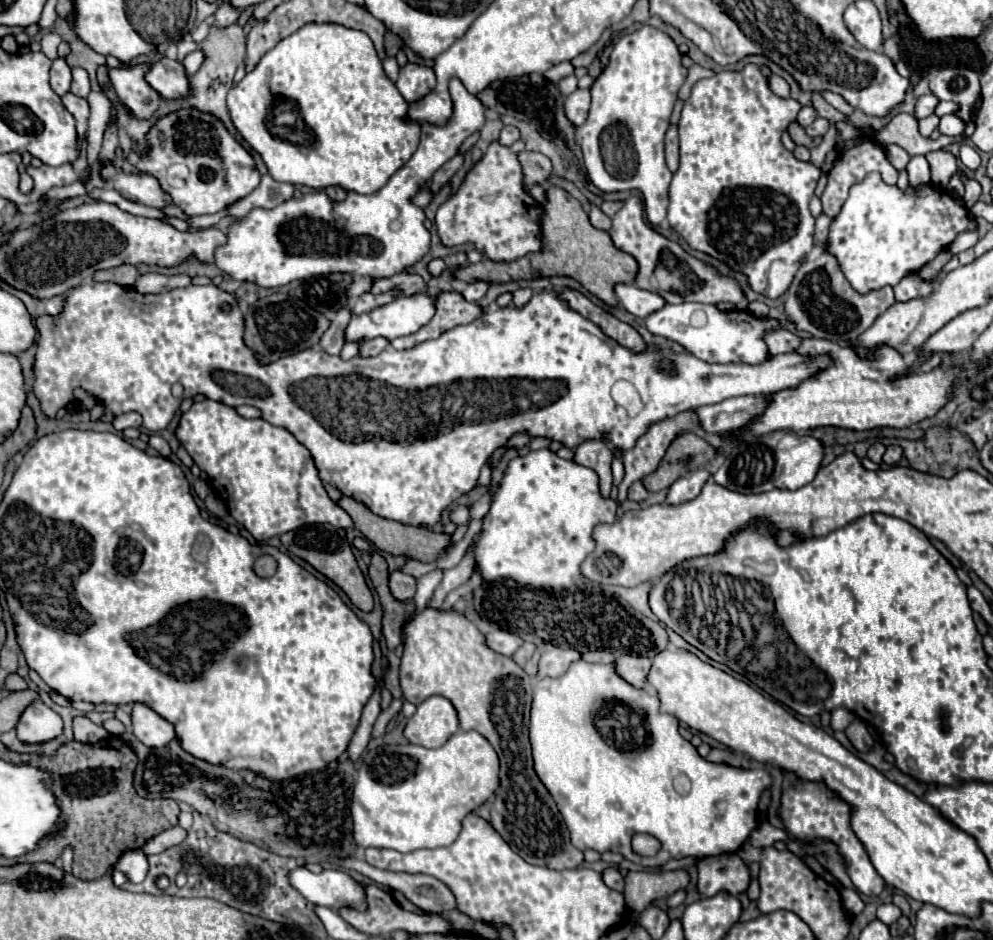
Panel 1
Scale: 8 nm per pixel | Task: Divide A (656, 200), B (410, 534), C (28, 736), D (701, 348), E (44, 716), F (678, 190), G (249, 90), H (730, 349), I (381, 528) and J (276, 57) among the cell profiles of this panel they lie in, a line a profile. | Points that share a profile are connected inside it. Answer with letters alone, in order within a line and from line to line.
A
B I
C E
D H
F
G J

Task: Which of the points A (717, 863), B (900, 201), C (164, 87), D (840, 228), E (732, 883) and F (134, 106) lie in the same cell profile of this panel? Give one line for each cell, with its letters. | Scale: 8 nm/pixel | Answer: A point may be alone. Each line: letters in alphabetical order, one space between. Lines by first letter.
A E
B D
C
F

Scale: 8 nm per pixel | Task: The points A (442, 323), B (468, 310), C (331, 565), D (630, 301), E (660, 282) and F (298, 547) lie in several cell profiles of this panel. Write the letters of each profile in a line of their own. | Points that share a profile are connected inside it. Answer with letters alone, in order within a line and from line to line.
A B
C F
D
E

